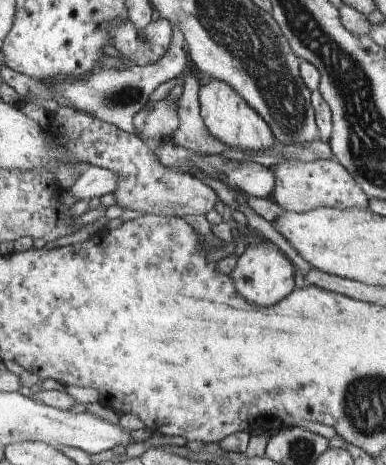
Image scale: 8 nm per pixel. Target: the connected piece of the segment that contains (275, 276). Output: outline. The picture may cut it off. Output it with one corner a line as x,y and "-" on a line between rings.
263,240
249,245
240,255
237,267
231,273
235,287
239,289
241,295
245,295
249,301
257,305
277,305
283,301
287,295
295,291
295,267
287,259
285,253
273,243
273,241

